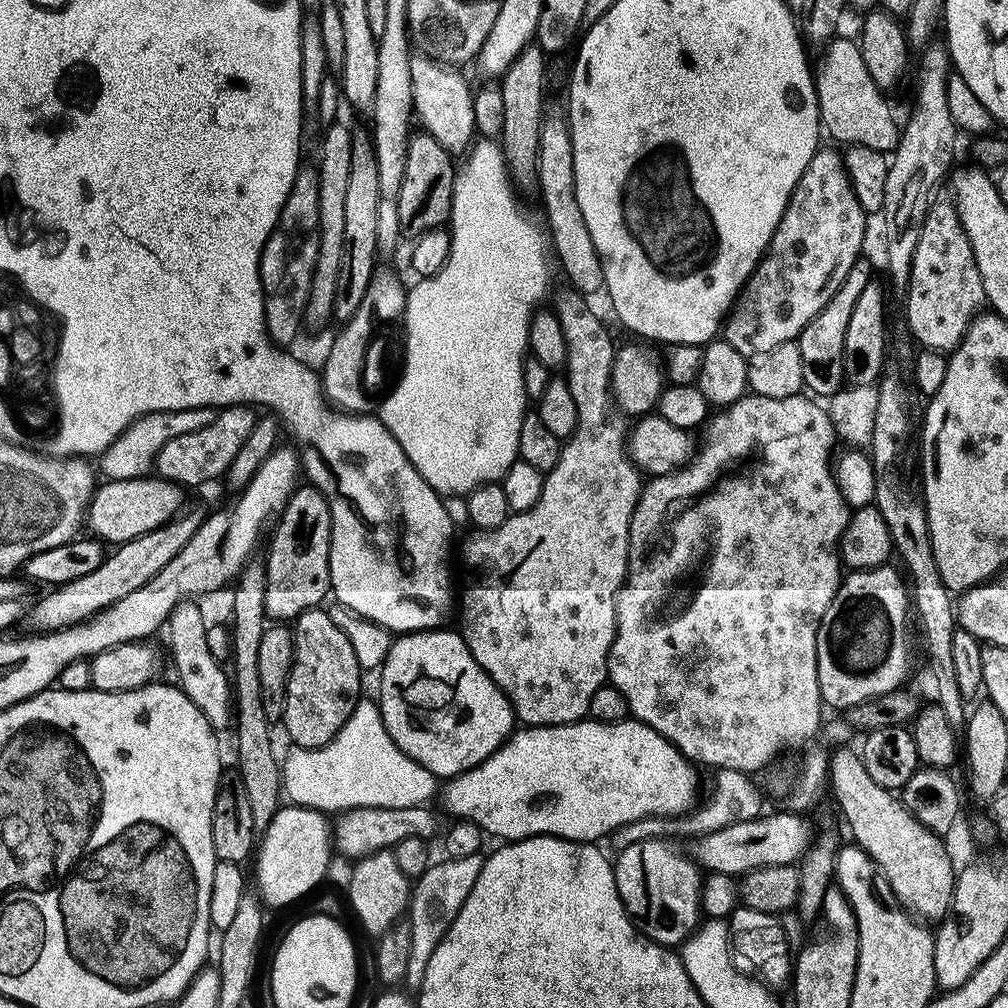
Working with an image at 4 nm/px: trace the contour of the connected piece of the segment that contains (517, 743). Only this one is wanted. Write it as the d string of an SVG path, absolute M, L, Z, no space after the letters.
M585 718L577 720L574 724L550 724L547 726L524 726L513 731L512 735L500 745L498 751L490 754L478 766L474 766L469 772L460 776L453 776L443 785L444 808L450 815L460 820L470 820L480 827L480 831L489 837L501 836L504 842L515 842L526 836L559 836L566 840L577 842L596 842L599 836L607 837L613 829L624 824L633 823L635 820L646 819L648 816L680 816L690 812L698 803L696 796L696 772L692 761L683 756L662 734L658 734L650 726L646 726L641 720L629 718L619 720L616 724L604 724L600 720Z

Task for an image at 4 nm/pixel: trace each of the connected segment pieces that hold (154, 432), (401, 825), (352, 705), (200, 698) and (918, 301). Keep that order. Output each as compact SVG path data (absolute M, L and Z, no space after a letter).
M191 408L190 410L174 410L173 412L151 412L139 416L135 422L117 438L114 443L99 457L99 471L105 472L108 480L132 480L143 476L155 465L158 450L170 442L170 438L179 438L182 434L190 434L194 430L202 430L214 422L216 412L210 408Z
M360 807L341 813L333 825L333 843L335 849L350 857L350 860L363 859L370 853L394 848L402 838L419 836L421 840L431 841L436 831L439 833L440 820L431 812L431 807L392 808L392 807Z
M323 607L311 608L294 621L292 669L288 675L282 725L297 748L320 748L342 730L362 698L362 669L350 638Z
M185 598L176 603L166 621L168 648L172 651L172 664L176 667L178 687L184 691L186 698L202 710L206 722L214 730L221 730L233 723L234 693L229 673L216 661L212 648L208 645L208 628L204 625L204 616L195 599Z
M933 199L928 207L926 220L922 222L922 234L918 234L918 246L914 249L914 260L910 266L908 291L903 297L904 316L908 319L908 328L914 339L920 343L921 349L932 348L935 352L951 353L958 347L966 330L973 320L981 315L985 307L982 274L978 274L978 262L974 262L974 250L970 246L970 238L966 238L966 230L962 230L962 222L956 213L956 205L951 199Z

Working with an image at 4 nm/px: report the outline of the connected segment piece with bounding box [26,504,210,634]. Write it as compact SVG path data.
M200 504L193 508L185 507L173 520L166 521L158 530L150 530L109 551L98 570L90 570L90 574L74 578L74 582L66 582L45 591L48 593L37 604L33 603L26 613L26 620L32 623L31 631L40 634L68 628L126 598L126 594L134 594L134 590L146 586L146 582L150 582L150 578L154 578L154 574L164 569L166 562L170 562L170 558L174 558L174 554L178 554L178 550L182 550L182 546L186 546L190 538L194 538L198 526L202 526L209 514L209 509L204 509Z

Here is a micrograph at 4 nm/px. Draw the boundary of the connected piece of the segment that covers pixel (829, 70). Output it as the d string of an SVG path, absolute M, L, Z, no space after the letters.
M833 38L823 45L820 61L814 64L816 101L820 107L820 127L840 146L866 146L885 154L895 152L900 141L901 125L888 105L885 93L870 78L866 62L862 62L860 45L855 39Z

